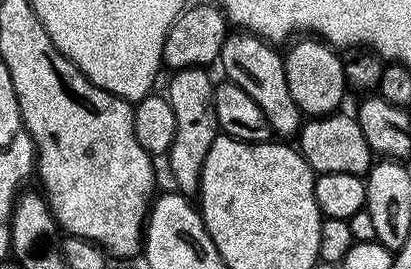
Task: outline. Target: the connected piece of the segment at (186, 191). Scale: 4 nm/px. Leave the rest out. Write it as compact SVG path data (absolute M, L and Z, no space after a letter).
M207 69L181 70L173 73L172 83L166 91L168 102L174 108L174 120L177 121L174 144L172 151L166 155L166 162L172 165L172 178L176 181L175 189L185 196L199 195L206 156L210 156L210 148L216 139L221 137L220 125L214 112L217 83L212 82L208 74L211 73Z

